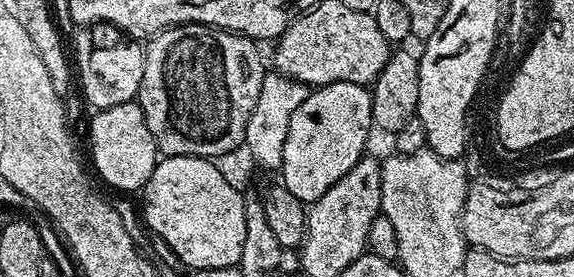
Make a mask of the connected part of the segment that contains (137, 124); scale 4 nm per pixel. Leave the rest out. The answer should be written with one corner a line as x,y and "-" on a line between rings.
132,100
119,103
119,107
96,110
92,115
94,117
89,125
89,149
93,152
93,165
97,168
98,175
117,189
140,190
149,182
159,160
157,144
147,127
147,119
140,105

